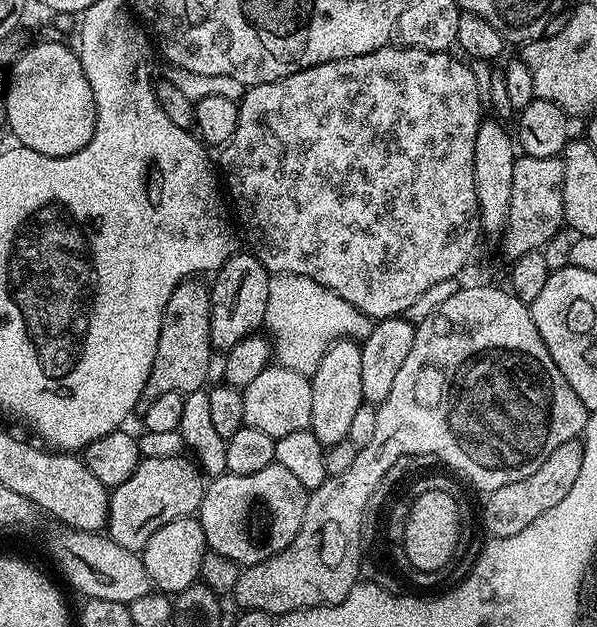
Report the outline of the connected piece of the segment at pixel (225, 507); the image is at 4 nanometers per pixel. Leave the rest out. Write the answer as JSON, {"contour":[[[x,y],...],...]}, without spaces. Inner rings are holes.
{"contour":[[[269,464],[264,470],[256,470],[256,474],[231,476],[229,474],[215,476],[205,485],[202,493],[202,504],[196,513],[204,530],[204,538],[209,551],[224,554],[224,558],[232,558],[240,566],[259,564],[284,550],[296,538],[300,526],[304,522],[308,489],[300,486],[299,480],[284,466]]]}

